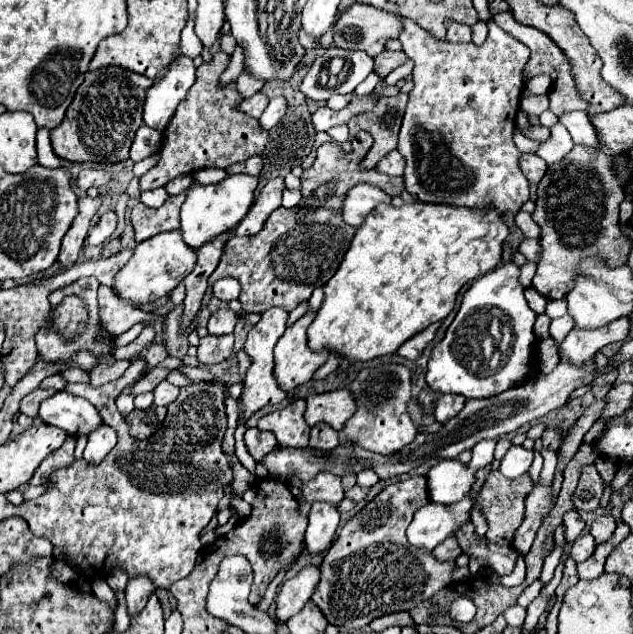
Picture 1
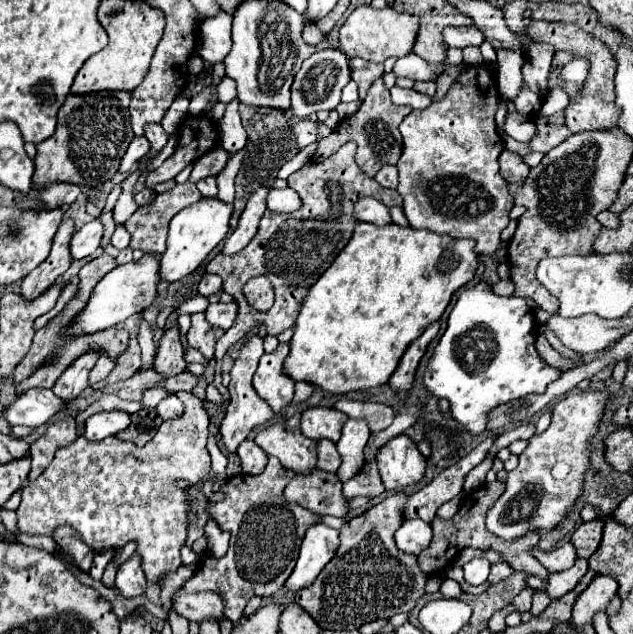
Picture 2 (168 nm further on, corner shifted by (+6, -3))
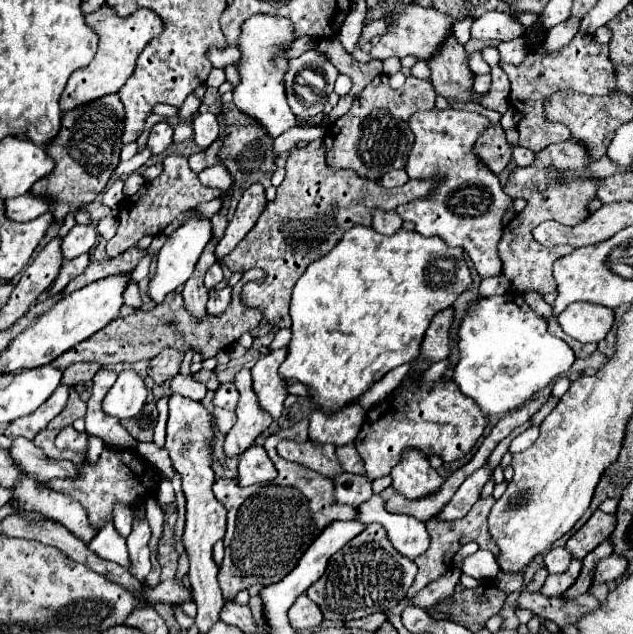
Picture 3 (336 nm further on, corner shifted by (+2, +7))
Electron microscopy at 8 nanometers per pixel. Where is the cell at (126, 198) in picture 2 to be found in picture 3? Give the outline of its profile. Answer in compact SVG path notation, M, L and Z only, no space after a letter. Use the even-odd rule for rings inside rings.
M159 122L151 128L147 146L153 152L153 156L159 156L161 152L165 152L169 148L169 144L173 142L173 128L167 122Z

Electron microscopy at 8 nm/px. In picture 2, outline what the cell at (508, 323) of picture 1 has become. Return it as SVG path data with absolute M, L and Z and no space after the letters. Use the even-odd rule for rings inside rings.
M481 280L473 288L459 294L447 322L447 330L435 346L425 370L425 388L437 398L445 398L451 404L451 416L463 424L473 436L485 432L485 416L495 406L509 402L513 398L523 398L523 394L543 392L549 382L559 378L559 370L539 358L535 350L535 316L519 296L499 296L491 290L491 284Z

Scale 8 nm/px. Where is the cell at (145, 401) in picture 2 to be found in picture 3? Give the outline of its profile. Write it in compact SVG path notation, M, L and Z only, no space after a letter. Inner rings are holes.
M177 374L173 380L171 380L171 390L185 396L185 398L191 398L191 400L203 400L205 394L207 394L207 386L193 380L191 376L183 376L183 374Z

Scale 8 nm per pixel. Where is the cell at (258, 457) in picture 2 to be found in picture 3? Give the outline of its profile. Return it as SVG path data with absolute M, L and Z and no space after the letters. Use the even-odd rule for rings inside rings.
M255 444L247 452L243 452L243 456L239 456L239 474L237 474L239 486L271 482L275 476L277 476L277 470L267 458L267 452L263 446Z

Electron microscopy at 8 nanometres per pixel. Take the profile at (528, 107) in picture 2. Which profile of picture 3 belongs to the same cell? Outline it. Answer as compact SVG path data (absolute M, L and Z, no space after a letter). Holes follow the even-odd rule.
M571 16L569 20L565 20L565 22L561 22L561 24L557 24L557 26L553 26L549 32L547 32L547 42L545 42L545 48L547 50L557 50L559 48L559 44L569 44L571 42L571 38L577 34L577 30L579 30L579 18L575 18L575 16Z

